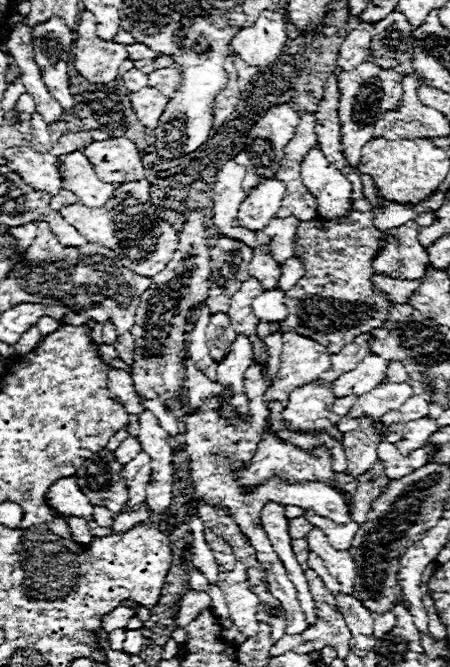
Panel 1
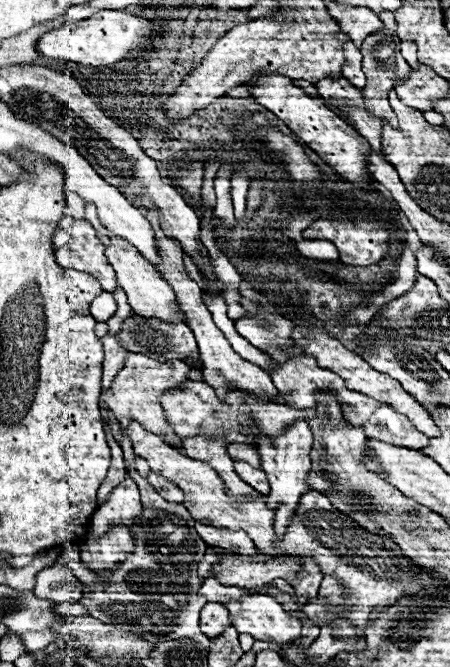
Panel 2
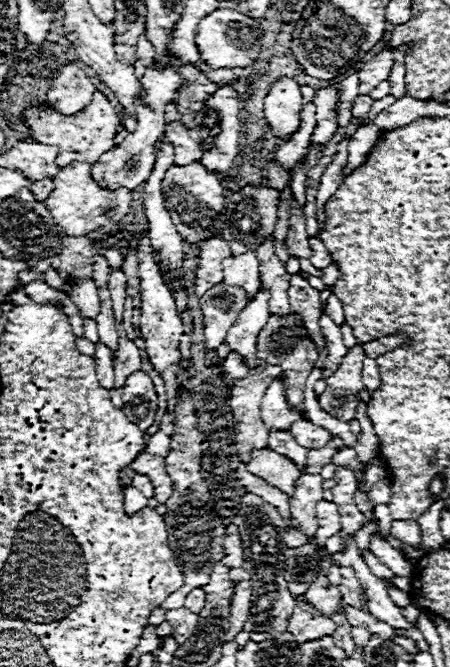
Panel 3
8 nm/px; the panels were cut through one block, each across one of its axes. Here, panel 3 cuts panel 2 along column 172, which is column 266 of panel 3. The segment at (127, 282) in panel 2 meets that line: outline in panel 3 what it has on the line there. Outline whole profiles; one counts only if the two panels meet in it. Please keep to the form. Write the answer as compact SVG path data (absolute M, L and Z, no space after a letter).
M260 290L256 294L256 298L252 302L248 302L246 308L240 312L236 324L232 324L232 328L228 330L228 336L224 340L230 348L230 352L238 352L250 368L256 368L256 364L258 364L256 338L258 338L260 330L264 328L264 324L268 322L268 316L270 316L268 292Z

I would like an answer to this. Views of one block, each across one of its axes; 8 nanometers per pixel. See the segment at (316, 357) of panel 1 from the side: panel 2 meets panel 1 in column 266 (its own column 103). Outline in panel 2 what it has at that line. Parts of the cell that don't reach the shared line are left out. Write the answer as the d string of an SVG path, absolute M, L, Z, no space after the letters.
M128 352L126 360L124 360L124 368L116 374L116 378L112 380L112 386L108 390L102 390L100 394L100 400L108 404L108 408L114 412L116 420L122 424L122 426L128 426L130 420L136 420L140 422L146 430L154 432L154 434L164 434L166 440L172 440L176 444L182 446L182 440L174 434L172 426L166 422L164 414L162 414L162 406L160 406L160 394L164 390L170 390L174 386L180 386L184 384L188 378L190 366L184 364L184 362L168 362L168 364L160 364L148 356L142 356L142 354L132 354Z

